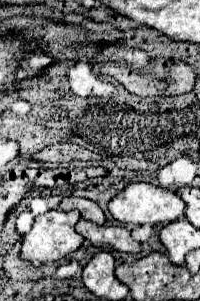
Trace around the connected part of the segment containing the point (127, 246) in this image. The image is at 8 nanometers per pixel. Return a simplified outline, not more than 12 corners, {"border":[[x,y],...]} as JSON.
{"border":[[80,219],[76,231],[96,247],[140,253],[126,227]]}

